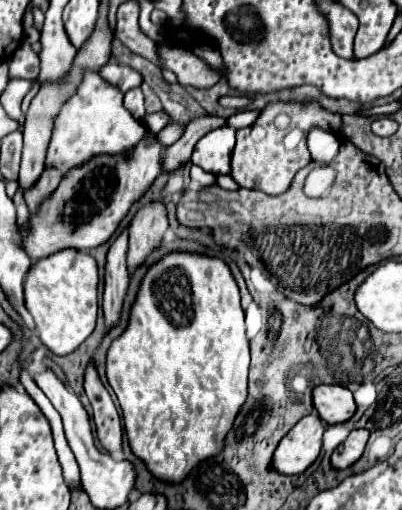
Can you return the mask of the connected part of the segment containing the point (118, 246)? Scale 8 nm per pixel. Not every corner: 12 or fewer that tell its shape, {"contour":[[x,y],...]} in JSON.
{"contour":[[128,228],[106,254],[104,316],[114,326],[128,286]]}

